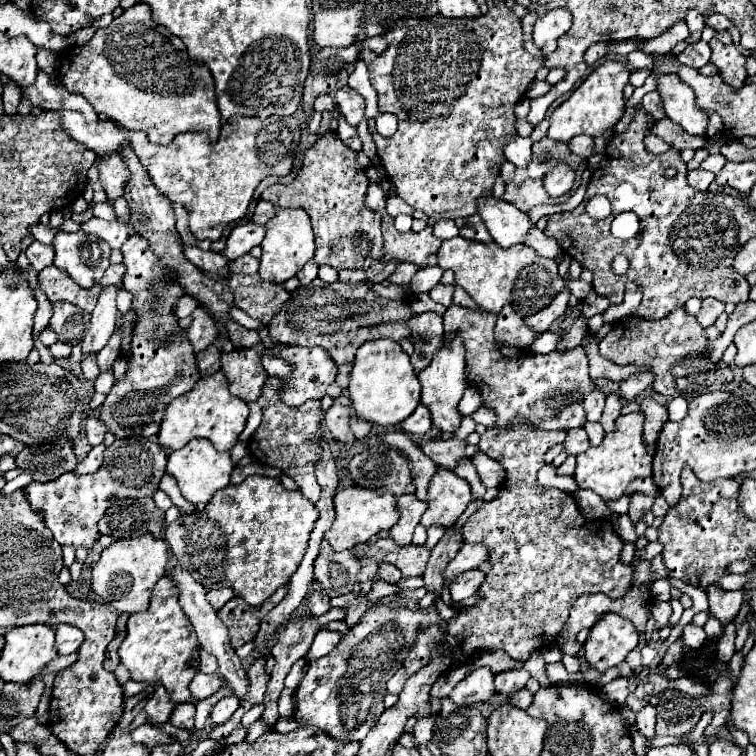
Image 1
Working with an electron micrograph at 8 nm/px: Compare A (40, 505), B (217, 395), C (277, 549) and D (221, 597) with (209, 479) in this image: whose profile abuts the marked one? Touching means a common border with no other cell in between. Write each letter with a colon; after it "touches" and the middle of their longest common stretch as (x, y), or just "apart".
A: touches (166, 463)
B: touches (204, 438)
C: touches (212, 497)
D: apart

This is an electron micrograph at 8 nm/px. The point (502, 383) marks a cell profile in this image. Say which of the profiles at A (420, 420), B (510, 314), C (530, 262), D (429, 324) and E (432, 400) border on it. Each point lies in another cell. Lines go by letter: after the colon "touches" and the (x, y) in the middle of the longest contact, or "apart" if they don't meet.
A: apart
B: touches (500, 341)
C: touches (486, 311)
D: touches (443, 328)
E: touches (465, 360)

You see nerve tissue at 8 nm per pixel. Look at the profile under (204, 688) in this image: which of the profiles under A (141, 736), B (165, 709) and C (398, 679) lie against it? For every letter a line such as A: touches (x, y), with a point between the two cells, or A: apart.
A: apart
B: apart
C: apart

